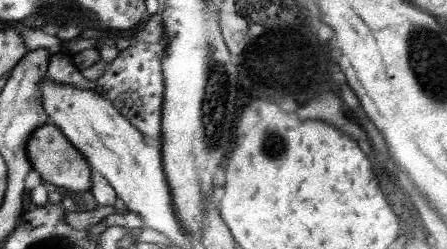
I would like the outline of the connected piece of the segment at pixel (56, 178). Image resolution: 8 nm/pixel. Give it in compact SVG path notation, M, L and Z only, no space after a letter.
M45 123L31 133L26 151L33 170L41 175L45 184L58 186L71 193L89 191L93 181L93 170L85 157L65 138L55 125Z

